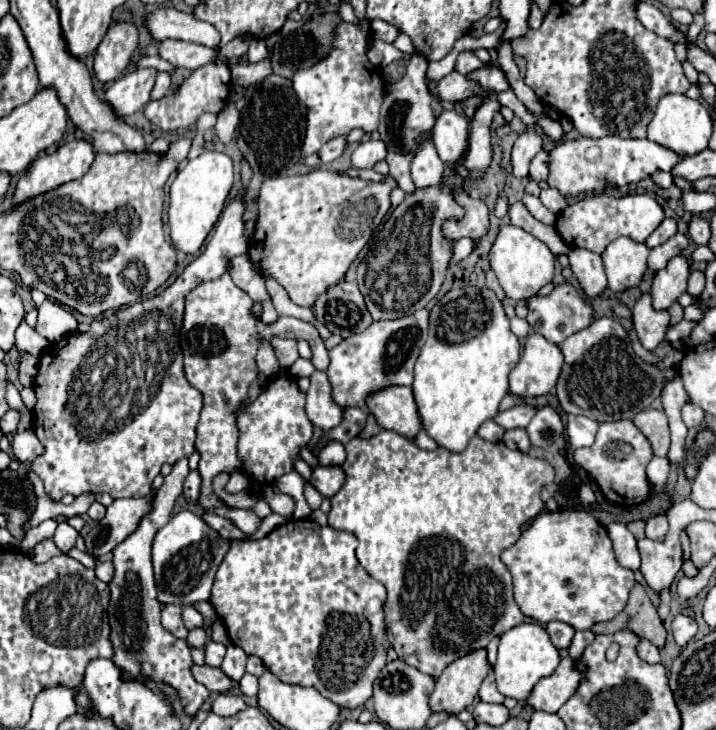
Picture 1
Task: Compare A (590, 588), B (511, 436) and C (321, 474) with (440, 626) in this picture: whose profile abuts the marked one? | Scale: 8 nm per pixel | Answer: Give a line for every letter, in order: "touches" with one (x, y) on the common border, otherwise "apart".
A: touches (509, 570)
B: touches (513, 448)
C: touches (343, 482)

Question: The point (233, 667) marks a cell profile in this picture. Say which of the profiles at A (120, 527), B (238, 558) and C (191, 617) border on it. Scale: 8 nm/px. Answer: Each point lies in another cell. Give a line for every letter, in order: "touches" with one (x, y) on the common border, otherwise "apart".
A: apart
B: touches (241, 648)
C: apart

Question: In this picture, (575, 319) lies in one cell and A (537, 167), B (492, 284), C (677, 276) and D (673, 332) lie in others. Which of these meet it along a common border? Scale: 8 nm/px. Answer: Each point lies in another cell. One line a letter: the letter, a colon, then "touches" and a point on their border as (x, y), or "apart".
A: apart
B: apart
C: apart
D: apart

